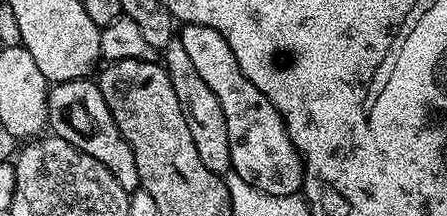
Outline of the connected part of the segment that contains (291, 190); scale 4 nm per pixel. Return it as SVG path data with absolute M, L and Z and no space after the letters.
M181 24L176 35L180 45L184 45L192 69L200 75L204 85L216 95L220 101L220 109L224 111L226 134L224 142L230 150L230 163L233 174L244 177L248 185L260 189L269 195L297 195L302 189L302 177L306 168L302 166L302 154L292 145L292 137L288 137L288 129L272 101L244 77L240 65L236 65L236 57L232 49L228 49L228 41L216 33L216 29L208 29L208 25Z

